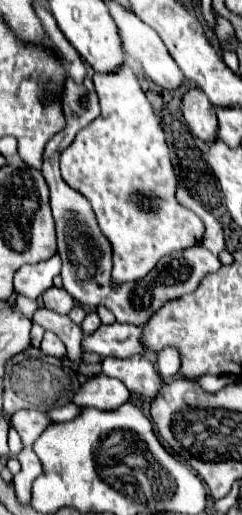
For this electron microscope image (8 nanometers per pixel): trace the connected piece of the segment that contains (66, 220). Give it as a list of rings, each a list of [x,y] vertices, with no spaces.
[[[68,80],[66,92],[64,92],[64,114],[68,116],[68,124],[62,132],[58,132],[48,144],[44,152],[44,164],[42,172],[44,178],[48,180],[50,186],[50,206],[52,206],[52,216],[56,222],[56,236],[58,236],[58,252],[62,256],[62,280],[64,280],[64,290],[78,300],[84,306],[106,306],[114,312],[118,322],[128,322],[128,324],[144,324],[156,308],[160,308],[166,300],[170,298],[180,298],[200,284],[200,280],[206,274],[216,272],[222,264],[218,258],[208,252],[202,244],[198,246],[198,256],[190,258],[162,258],[158,266],[146,276],[146,282],[126,282],[114,286],[110,270],[112,270],[112,260],[110,260],[110,244],[108,240],[100,234],[96,218],[92,214],[92,208],[84,196],[80,196],[76,190],[72,190],[60,176],[58,168],[58,158],[64,148],[68,148],[74,140],[74,136],[86,128],[90,122],[94,122],[100,116],[100,106],[98,106],[98,96],[92,92],[86,92],[84,86],[76,86],[74,82]]]

